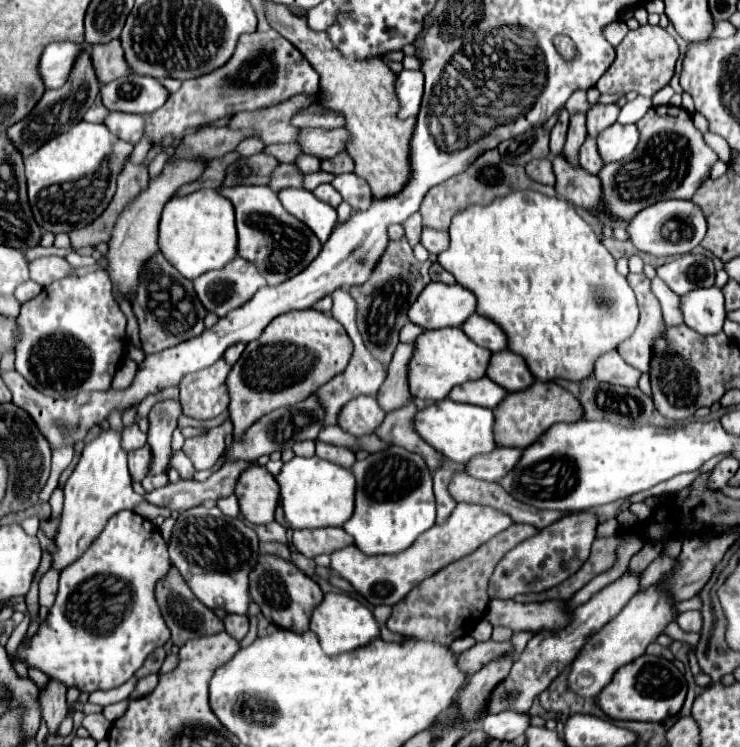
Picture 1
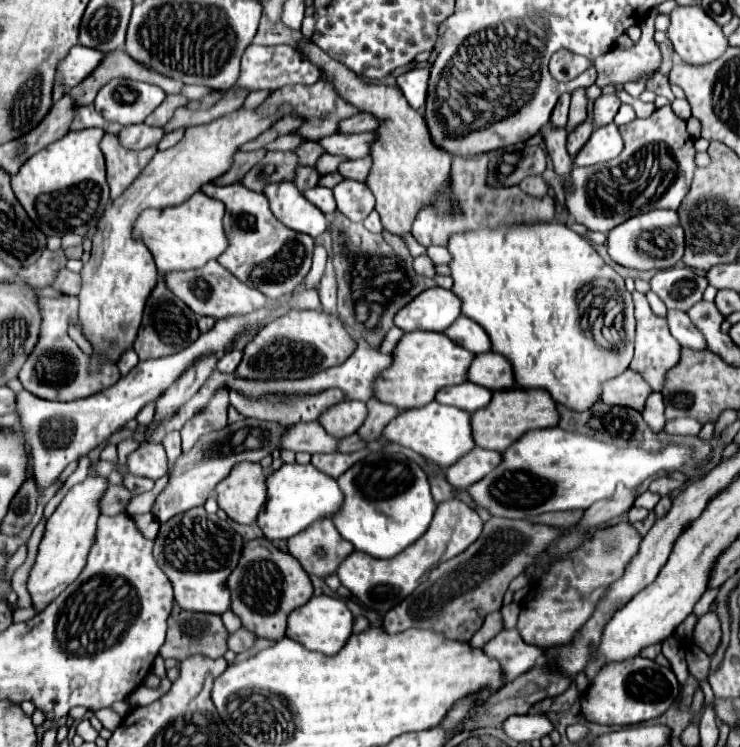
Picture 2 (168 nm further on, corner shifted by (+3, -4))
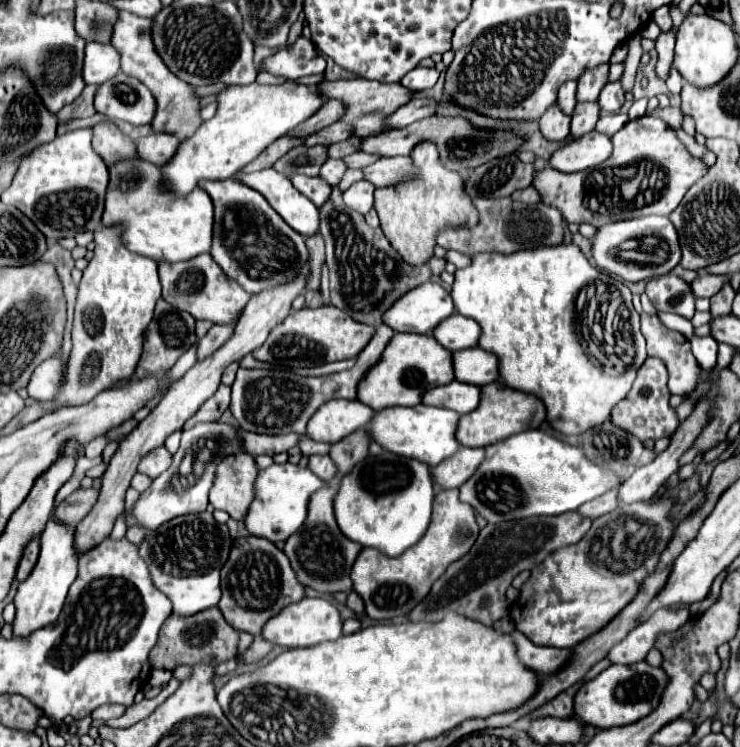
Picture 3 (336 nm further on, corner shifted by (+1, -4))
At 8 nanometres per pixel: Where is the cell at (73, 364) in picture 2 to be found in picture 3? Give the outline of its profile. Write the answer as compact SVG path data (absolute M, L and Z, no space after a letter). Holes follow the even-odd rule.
M54 356L50 360L44 360L32 374L28 382L28 394L34 400L52 400L60 388L62 374L64 374L64 362Z

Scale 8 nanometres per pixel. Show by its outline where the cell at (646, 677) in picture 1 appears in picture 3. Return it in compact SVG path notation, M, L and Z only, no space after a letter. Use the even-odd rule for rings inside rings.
M636 662L630 666L612 664L596 678L586 680L574 696L574 714L590 726L596 728L612 728L626 726L644 716L648 716L658 704L660 696L668 684L668 676L662 668L652 668L646 662Z

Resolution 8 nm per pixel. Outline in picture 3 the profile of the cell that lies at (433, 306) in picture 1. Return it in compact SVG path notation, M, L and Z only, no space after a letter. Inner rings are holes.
M426 282L406 292L384 312L384 324L394 332L430 334L444 318L454 314L450 294L436 282Z

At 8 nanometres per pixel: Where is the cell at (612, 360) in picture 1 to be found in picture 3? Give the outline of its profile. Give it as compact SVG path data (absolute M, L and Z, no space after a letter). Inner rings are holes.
M646 358L642 368L638 370L638 378L630 390L630 394L612 410L612 424L632 432L638 440L658 440L664 436L672 436L678 428L680 420L676 410L670 406L670 392L668 392L668 372L664 362L658 358Z

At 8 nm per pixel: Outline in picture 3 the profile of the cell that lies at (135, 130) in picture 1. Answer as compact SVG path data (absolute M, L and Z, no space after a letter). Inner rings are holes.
M150 134L136 140L138 154L156 166L166 164L178 146L180 146L180 140L172 134Z

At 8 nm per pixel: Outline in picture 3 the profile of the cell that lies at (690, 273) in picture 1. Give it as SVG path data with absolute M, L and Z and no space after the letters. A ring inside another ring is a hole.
M674 274L650 278L646 284L646 296L656 306L658 312L674 312L688 320L696 312L694 310L696 296L692 294L690 286Z

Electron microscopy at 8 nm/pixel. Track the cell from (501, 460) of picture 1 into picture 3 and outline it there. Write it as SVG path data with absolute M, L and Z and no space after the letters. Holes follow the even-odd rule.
M460 448L456 456L450 456L448 460L440 462L430 470L432 480L440 488L460 488L480 466L484 460L484 450L482 448Z

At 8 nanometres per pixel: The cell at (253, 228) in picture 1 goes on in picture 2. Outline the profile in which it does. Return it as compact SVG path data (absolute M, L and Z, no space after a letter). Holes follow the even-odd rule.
M204 184L202 192L226 204L224 232L230 244L218 258L218 262L224 268L228 268L250 288L260 290L270 300L290 294L304 282L312 266L314 240L302 232L294 232L284 224L278 224L278 220L268 208L268 200L264 194L250 192L242 184L230 184L230 186Z

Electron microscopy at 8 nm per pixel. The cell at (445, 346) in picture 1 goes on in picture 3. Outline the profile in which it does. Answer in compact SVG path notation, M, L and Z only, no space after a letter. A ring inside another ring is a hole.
M396 332L380 356L380 362L372 366L360 380L358 400L372 410L382 410L384 406L416 406L422 394L430 388L448 384L454 380L452 356L440 346L432 334L400 334Z

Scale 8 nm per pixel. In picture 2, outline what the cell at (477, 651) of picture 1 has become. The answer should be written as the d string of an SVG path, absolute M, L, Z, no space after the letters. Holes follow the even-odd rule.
M516 630L500 632L490 642L486 642L482 650L486 650L486 656L496 658L500 662L504 678L502 684L508 684L510 680L518 678L522 672L528 672L544 656L542 648L526 644Z

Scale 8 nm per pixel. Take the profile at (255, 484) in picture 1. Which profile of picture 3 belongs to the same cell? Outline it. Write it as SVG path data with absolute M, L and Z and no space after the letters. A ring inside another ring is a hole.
M236 452L216 468L216 480L210 488L210 504L228 512L234 520L244 520L254 498L254 480L258 468L248 452Z

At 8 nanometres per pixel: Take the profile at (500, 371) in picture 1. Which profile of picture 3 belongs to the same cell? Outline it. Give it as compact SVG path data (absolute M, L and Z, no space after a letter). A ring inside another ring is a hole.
M478 346L452 352L452 366L456 368L456 380L466 384L484 386L498 380L498 358Z

